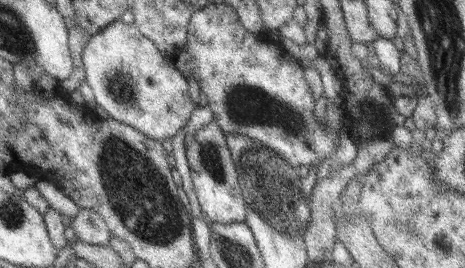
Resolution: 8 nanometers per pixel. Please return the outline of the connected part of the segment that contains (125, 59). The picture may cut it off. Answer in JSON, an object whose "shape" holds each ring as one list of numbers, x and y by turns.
{"shape":[[120,18,91,35,82,49,81,61,85,82,90,87,95,103,111,120,130,126,152,140,161,142,165,138,174,137,186,125,190,112,195,108,188,94,184,74,161,54,153,42,144,38,132,23,122,23]]}

